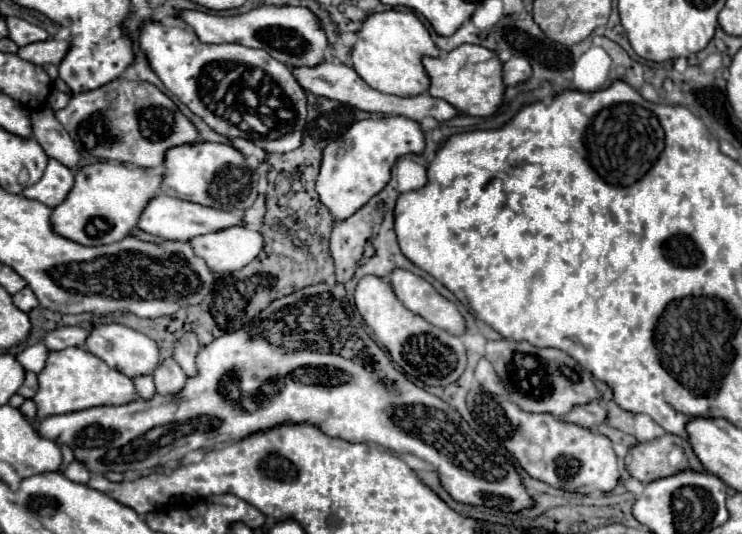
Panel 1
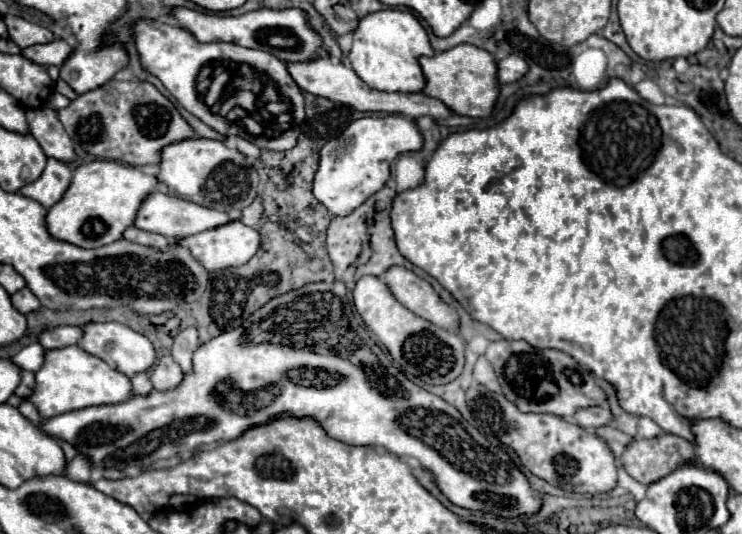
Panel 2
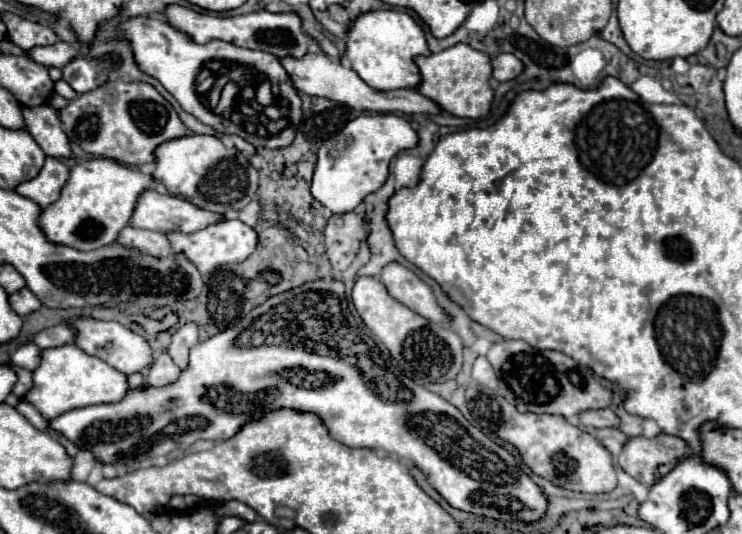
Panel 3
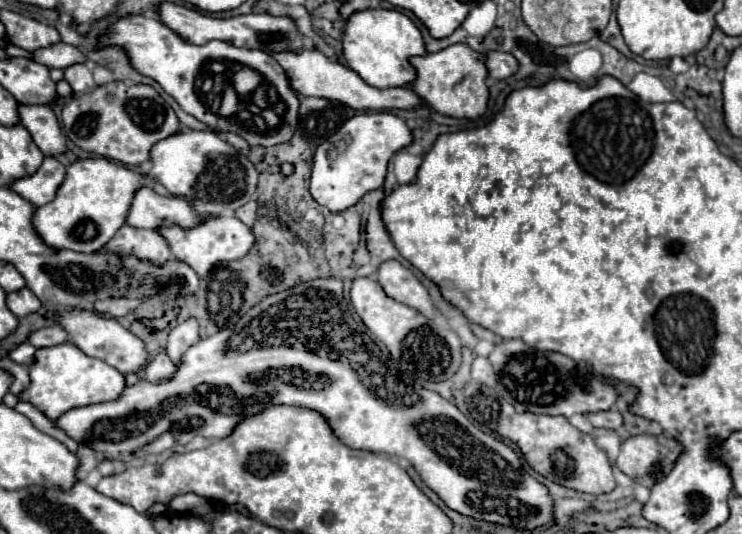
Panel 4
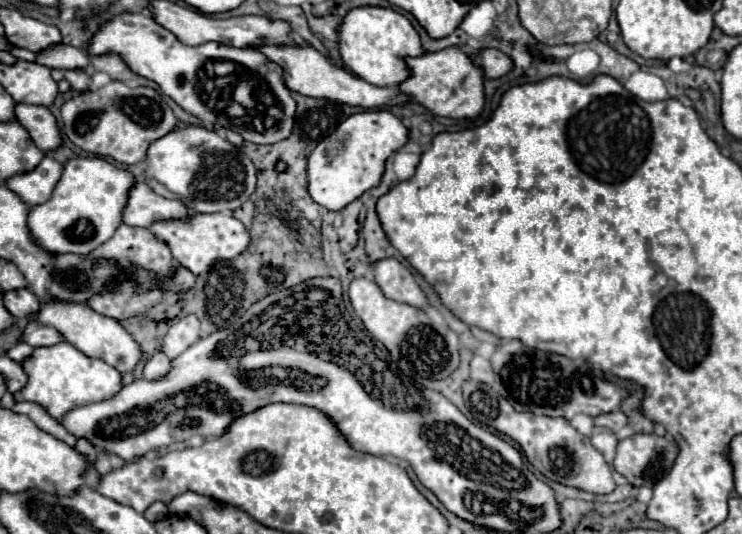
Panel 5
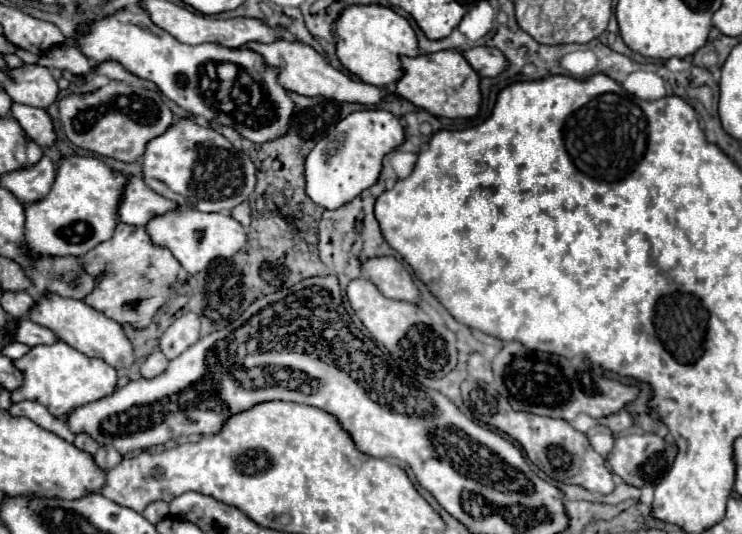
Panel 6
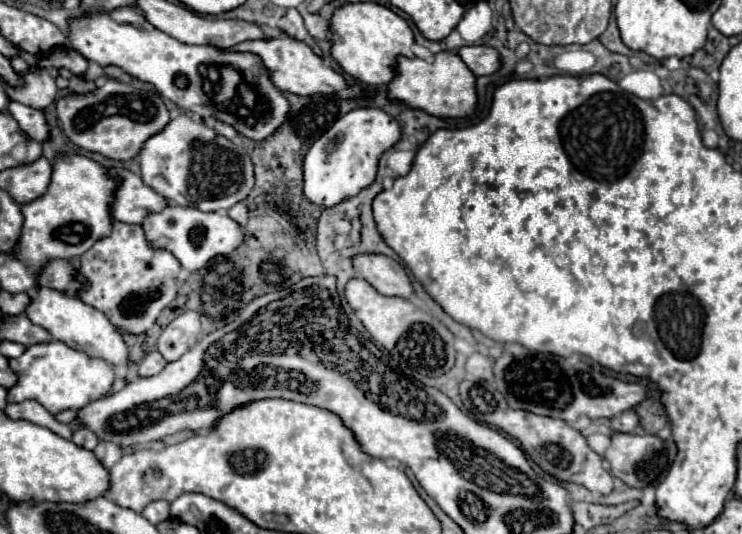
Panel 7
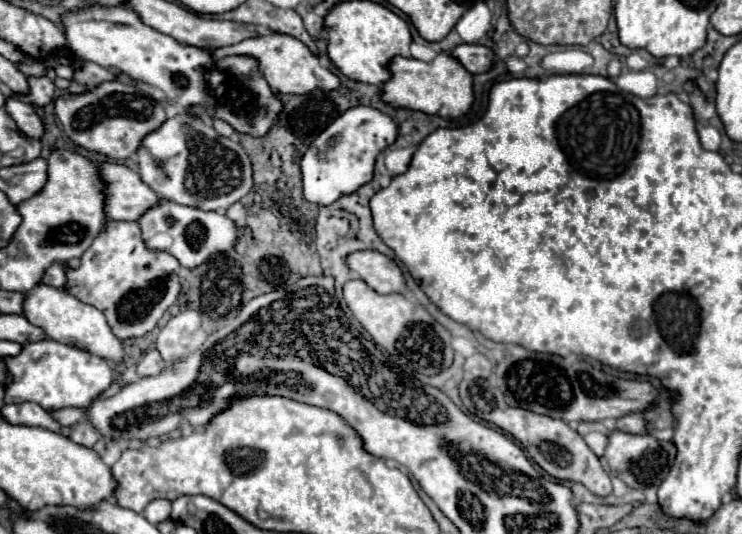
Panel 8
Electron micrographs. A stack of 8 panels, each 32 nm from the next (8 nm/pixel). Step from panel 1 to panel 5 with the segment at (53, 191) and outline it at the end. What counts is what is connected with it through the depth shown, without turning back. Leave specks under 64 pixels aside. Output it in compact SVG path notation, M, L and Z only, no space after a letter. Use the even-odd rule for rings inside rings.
M44 156L42 162L34 170L6 178L4 186L8 190L12 190L18 198L22 198L22 202L36 206L50 198L56 182L60 178L60 172L62 172L62 164Z

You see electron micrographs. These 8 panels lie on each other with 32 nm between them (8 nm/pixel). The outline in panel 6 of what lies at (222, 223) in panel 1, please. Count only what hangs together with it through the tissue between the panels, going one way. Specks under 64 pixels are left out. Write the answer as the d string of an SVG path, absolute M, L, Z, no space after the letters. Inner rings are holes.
M128 176L128 182L122 190L122 202L118 206L118 218L120 222L132 224L132 226L144 226L152 216L164 214L168 210L176 208L176 204L168 198L162 198L154 190L150 190L142 178Z

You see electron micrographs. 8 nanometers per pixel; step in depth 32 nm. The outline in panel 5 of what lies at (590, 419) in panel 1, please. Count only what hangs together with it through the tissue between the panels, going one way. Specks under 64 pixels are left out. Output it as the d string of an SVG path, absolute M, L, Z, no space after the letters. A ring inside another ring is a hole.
M614 410L614 412L608 412L608 414L602 414L602 416L594 418L594 424L604 426L612 432L620 432L624 426L628 426L628 418L622 410Z

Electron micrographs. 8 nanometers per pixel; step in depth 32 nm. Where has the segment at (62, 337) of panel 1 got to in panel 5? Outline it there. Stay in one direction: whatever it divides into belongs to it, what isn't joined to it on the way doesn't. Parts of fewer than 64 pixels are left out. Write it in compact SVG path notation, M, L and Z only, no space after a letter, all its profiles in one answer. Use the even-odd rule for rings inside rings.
M28 322L22 330L22 342L30 344L30 346L52 346L52 344L58 344L62 342L62 336L50 328L50 326L42 326L42 324L36 324L36 322Z

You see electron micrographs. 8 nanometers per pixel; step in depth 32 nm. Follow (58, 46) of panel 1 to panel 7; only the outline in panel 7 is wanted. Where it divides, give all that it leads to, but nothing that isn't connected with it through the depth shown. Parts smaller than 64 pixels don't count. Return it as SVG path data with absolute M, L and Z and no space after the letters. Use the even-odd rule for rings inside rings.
M64 48L64 50L52 52L50 56L44 56L40 60L40 66L44 66L44 68L68 68L72 74L84 74L88 62L76 50Z

